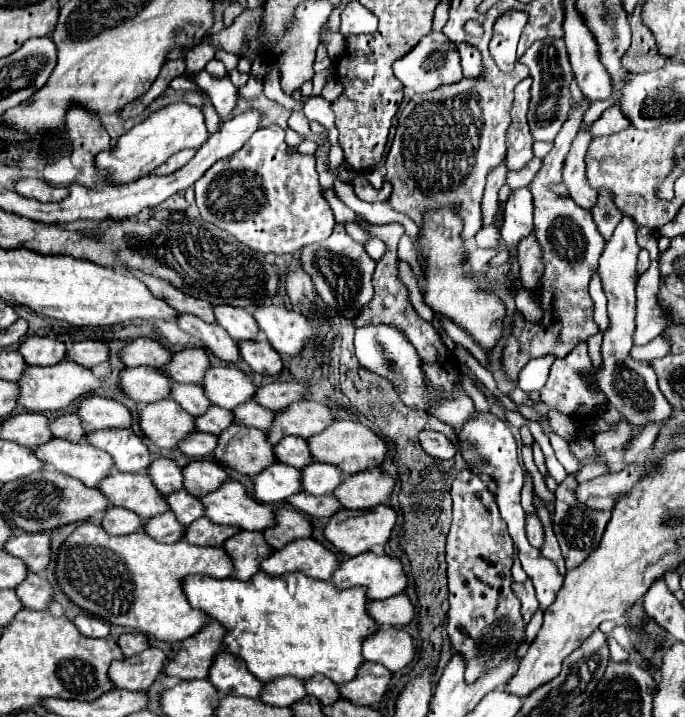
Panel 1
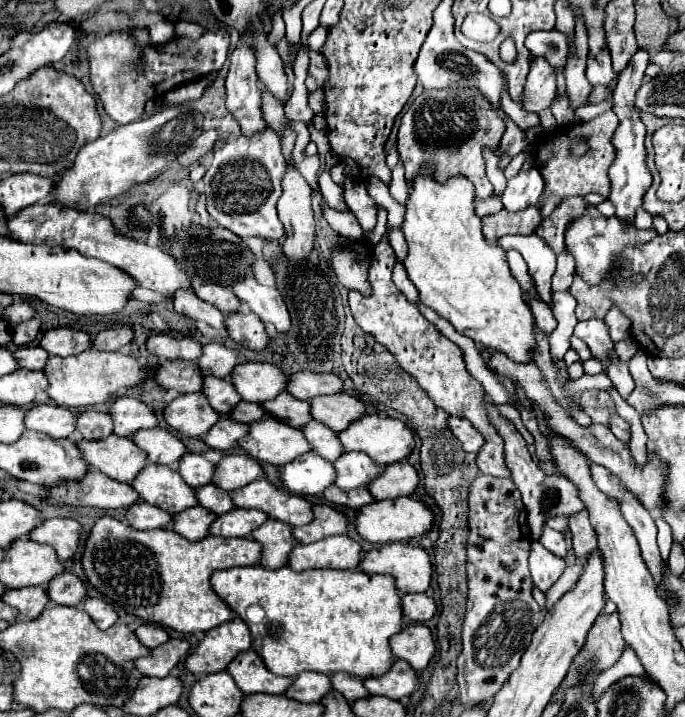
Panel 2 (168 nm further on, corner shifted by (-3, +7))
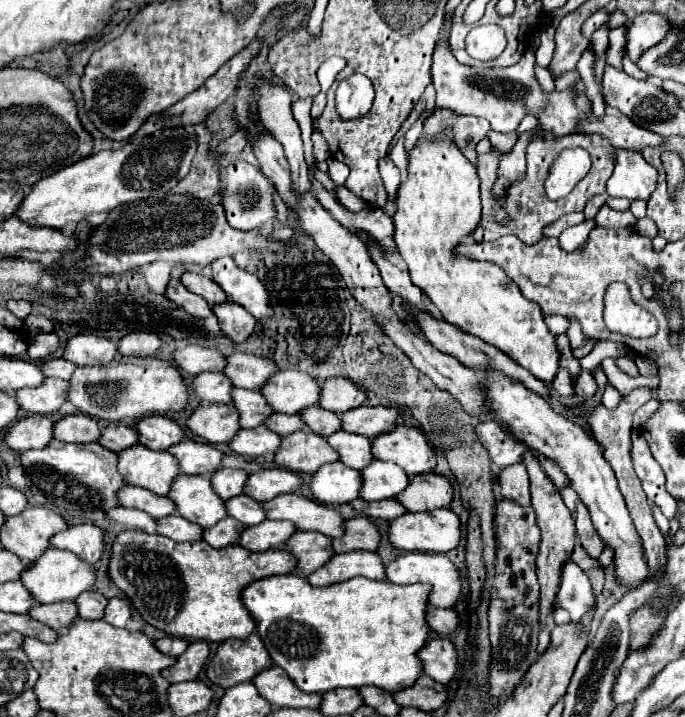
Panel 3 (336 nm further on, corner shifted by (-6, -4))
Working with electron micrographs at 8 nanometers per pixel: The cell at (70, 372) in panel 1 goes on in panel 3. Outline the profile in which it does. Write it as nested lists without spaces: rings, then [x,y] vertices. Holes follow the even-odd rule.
[[[117,357],[109,365],[77,367],[71,377],[67,401],[73,403],[81,413],[95,419],[123,421],[143,419],[157,413],[179,413],[189,403],[189,389],[173,361],[163,361],[157,357]]]

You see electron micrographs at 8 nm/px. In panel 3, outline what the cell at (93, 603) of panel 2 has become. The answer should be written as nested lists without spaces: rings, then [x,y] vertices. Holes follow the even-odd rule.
[[[113,597],[105,609],[105,617],[103,621],[111,623],[113,627],[125,627],[127,619],[131,617],[131,607],[125,599],[119,599],[119,597]]]

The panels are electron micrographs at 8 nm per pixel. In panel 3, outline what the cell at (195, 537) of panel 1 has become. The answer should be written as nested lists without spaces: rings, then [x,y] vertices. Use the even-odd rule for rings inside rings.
[[[263,521],[259,525],[247,527],[239,537],[239,545],[243,545],[249,551],[267,551],[275,547],[283,547],[289,537],[297,531],[293,523],[289,521]]]

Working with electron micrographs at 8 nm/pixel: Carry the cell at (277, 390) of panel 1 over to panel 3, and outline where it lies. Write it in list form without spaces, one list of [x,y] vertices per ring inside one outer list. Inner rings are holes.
[[[331,377],[323,383],[319,405],[333,413],[345,413],[349,409],[361,407],[367,401],[367,393],[353,381],[343,377]]]

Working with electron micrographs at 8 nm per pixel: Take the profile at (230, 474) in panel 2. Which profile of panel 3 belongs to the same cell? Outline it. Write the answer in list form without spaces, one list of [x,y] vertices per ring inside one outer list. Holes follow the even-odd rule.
[[[263,469],[249,475],[249,481],[245,485],[245,495],[265,503],[267,499],[273,499],[283,493],[297,493],[303,485],[303,479],[295,471],[287,469]]]

